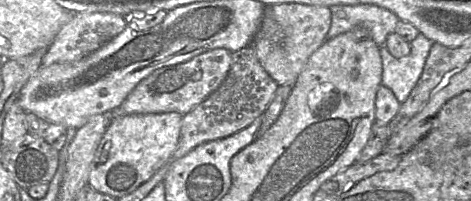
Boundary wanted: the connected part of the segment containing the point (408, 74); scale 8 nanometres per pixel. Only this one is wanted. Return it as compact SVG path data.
M420 33L413 41L410 42L411 50L409 55L403 58L393 57L386 46L380 46L383 68L382 84L394 93L400 103L403 103L408 98L411 91L417 84L433 43L433 41Z

